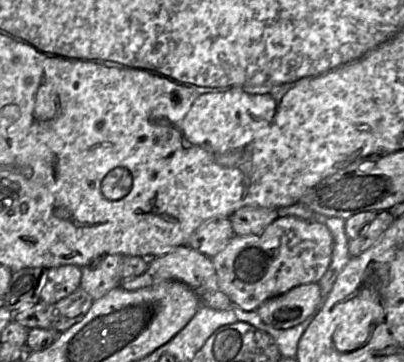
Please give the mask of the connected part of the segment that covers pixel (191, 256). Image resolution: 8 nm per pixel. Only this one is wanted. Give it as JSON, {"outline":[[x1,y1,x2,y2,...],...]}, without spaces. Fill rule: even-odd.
{"outline":[[180,246,163,255,149,258,149,266,146,272,132,279,122,280,120,286,126,291,135,291,162,281,174,280,188,285,201,300,204,293,219,290,216,278,217,274,212,258,189,246]]}

